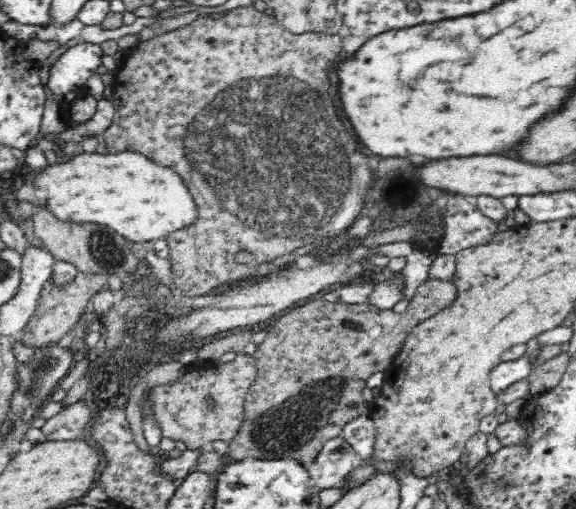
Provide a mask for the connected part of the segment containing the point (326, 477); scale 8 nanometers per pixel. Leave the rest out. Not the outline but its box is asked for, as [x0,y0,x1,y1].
[307,436,359,491]

